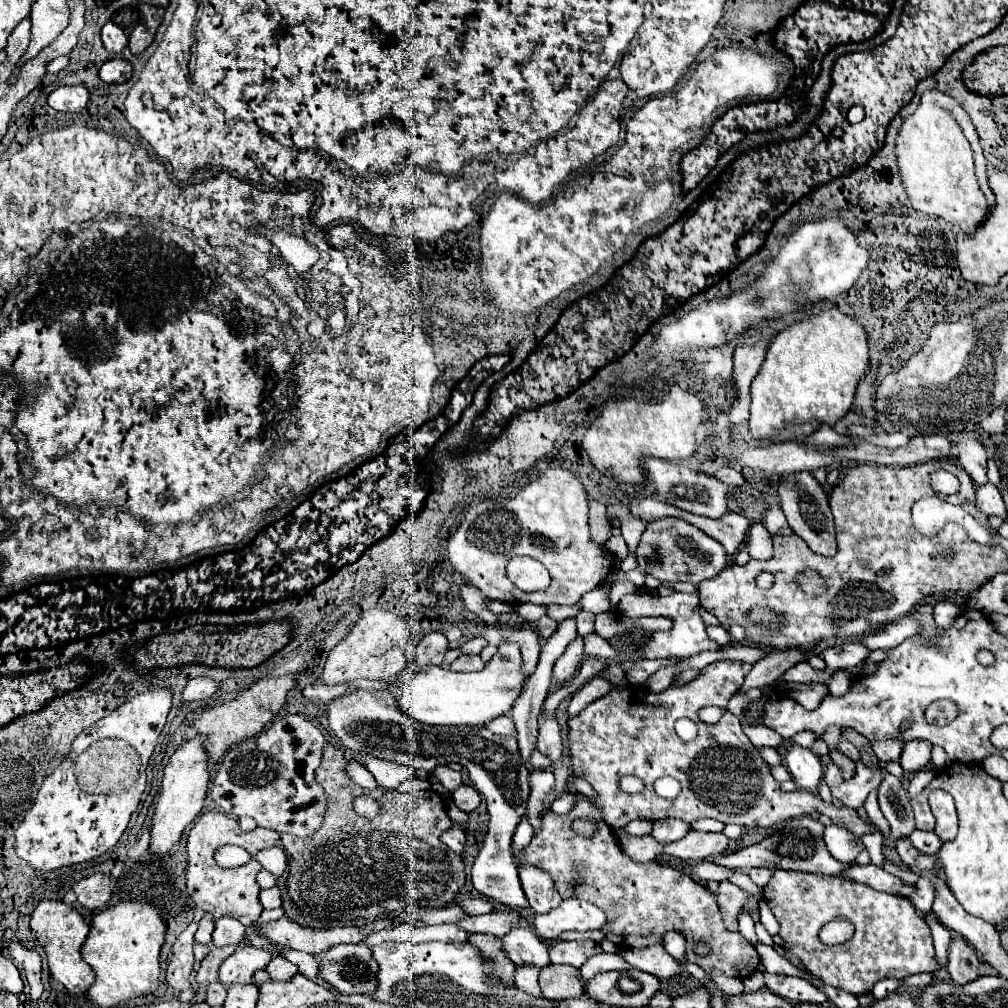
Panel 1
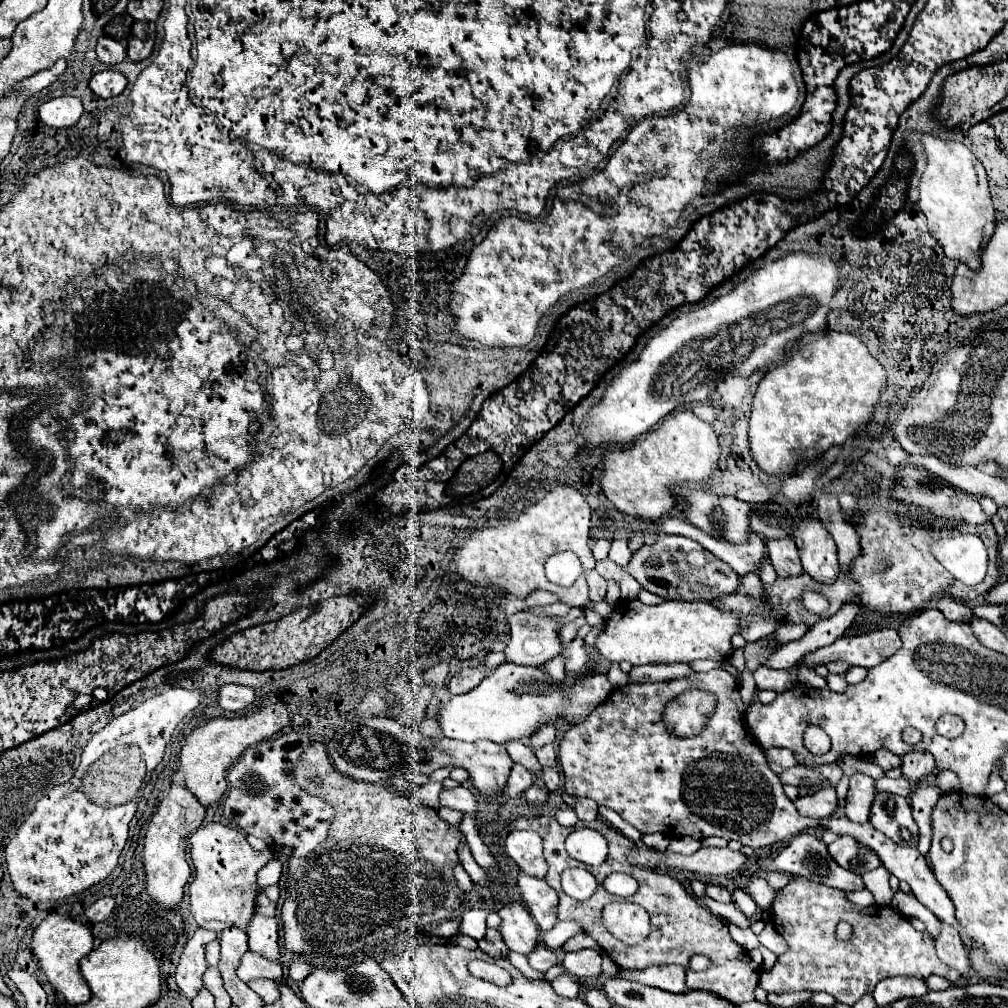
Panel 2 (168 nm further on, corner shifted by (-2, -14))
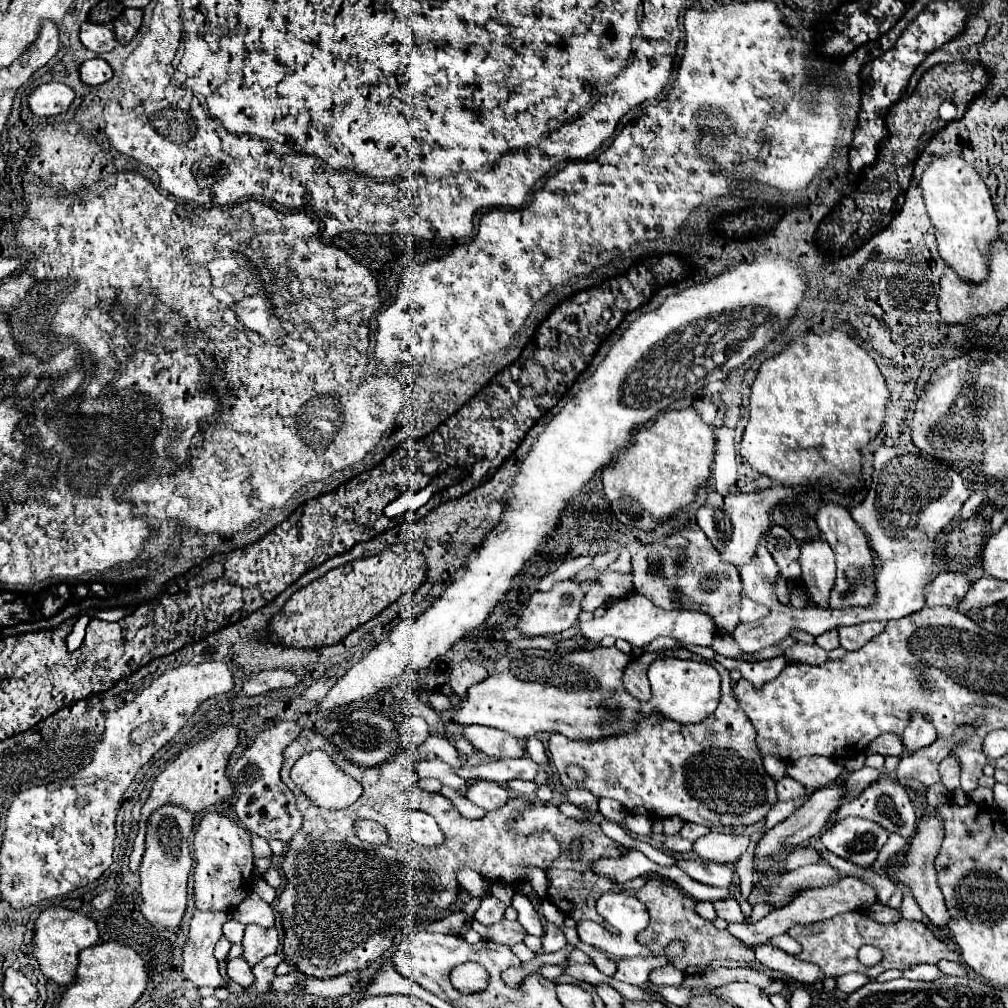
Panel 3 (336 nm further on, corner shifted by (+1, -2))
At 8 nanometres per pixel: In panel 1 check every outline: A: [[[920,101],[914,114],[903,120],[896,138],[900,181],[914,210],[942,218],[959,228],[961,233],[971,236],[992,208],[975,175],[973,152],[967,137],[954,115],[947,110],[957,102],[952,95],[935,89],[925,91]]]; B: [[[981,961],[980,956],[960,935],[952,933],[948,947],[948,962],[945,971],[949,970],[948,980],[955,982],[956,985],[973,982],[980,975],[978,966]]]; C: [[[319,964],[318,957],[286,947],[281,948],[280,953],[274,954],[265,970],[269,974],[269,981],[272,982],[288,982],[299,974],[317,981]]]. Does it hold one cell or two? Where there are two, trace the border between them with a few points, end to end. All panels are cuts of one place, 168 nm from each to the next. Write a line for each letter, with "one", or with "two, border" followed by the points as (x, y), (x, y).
A: one
B: one
C: two, border (280, 952), (296, 967), (299, 973)

